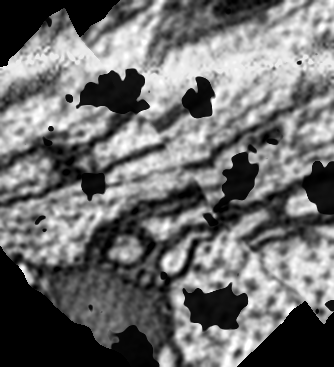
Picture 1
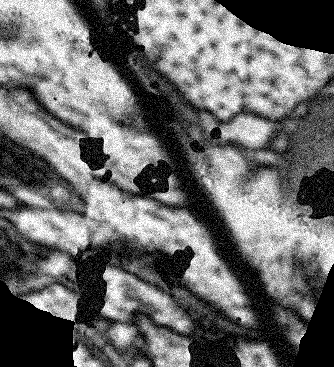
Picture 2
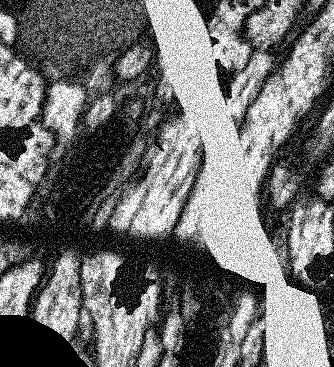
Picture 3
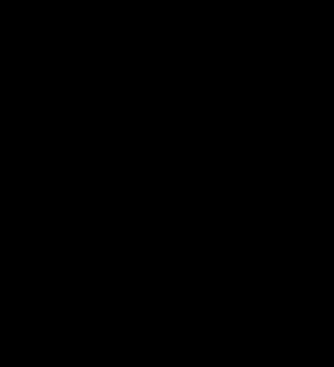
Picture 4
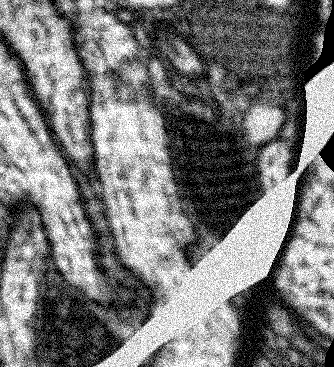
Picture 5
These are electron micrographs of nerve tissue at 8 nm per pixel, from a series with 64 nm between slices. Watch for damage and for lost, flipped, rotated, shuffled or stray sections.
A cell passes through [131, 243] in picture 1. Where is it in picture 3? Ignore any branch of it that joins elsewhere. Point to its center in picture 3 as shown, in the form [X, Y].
[135, 62]

